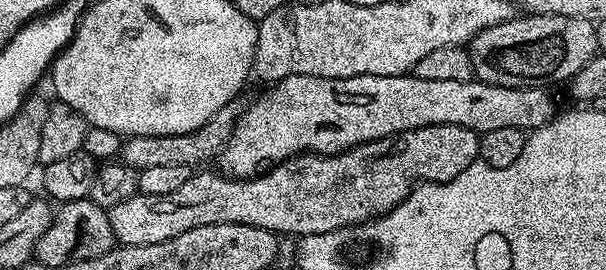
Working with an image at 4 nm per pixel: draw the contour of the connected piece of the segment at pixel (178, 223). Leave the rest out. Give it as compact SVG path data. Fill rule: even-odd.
M431 125L430 127L418 127L410 131L402 131L395 133L393 137L383 137L377 141L371 141L365 145L355 145L352 149L347 149L341 153L302 153L298 157L291 157L289 161L283 161L280 165L273 165L266 173L259 173L256 177L226 177L219 171L213 173L204 173L208 171L193 172L190 179L186 179L186 183L182 183L182 187L178 187L178 191L174 191L170 195L137 195L126 199L126 203L118 203L112 210L110 216L112 218L112 230L120 245L149 245L150 243L162 243L166 239L174 239L174 235L182 235L182 231L190 231L194 227L206 227L207 225L217 225L218 223L230 223L231 225L245 225L246 227L258 227L265 229L277 235L285 235L284 233L293 233L296 239L305 237L306 235L322 235L323 233L338 233L348 231L351 225L357 227L363 226L369 219L375 219L388 213L394 207L398 207L398 203L402 203L402 199L406 199L412 194L412 190L418 185L423 185L426 181L438 183L446 183L450 179L454 179L454 175L462 175L462 171L466 171L466 167L470 167L470 163L474 163L480 156L480 134L475 133L472 129L466 127L458 127L457 125Z

